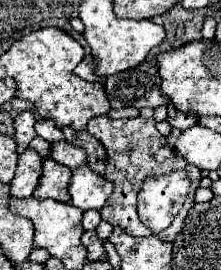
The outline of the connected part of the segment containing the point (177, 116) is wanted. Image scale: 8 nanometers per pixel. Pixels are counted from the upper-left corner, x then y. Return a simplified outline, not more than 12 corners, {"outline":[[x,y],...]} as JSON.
{"outline":[[171,103],[167,121],[181,131],[193,127],[193,113],[177,111]]}

